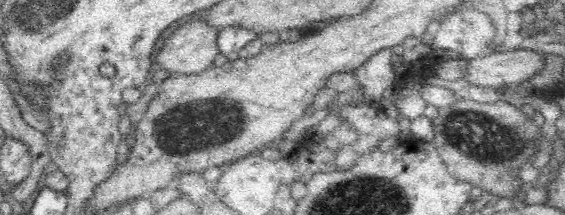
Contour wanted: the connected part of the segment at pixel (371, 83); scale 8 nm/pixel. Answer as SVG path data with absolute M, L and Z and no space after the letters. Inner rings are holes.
M386 47L352 71L358 85L364 89L363 103L373 109L382 108L380 100L384 89L396 86L393 64L390 62L393 56L392 49Z

